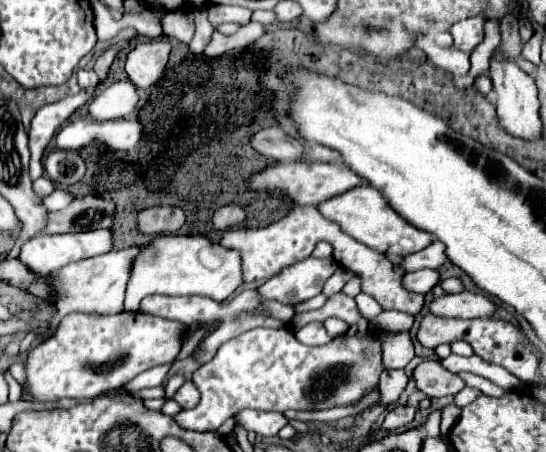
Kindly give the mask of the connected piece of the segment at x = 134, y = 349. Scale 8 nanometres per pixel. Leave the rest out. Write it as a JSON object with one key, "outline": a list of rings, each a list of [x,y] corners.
{"outline":[[[72,312],[60,320],[54,336],[28,352],[25,366],[29,391],[36,402],[94,398],[104,390],[130,382],[140,372],[172,362],[188,334],[188,326],[176,320],[144,312],[86,314]]]}

